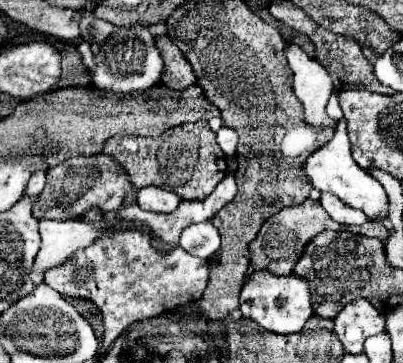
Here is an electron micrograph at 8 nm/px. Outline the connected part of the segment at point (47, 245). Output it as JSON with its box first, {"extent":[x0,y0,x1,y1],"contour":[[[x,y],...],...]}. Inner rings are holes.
{"extent":[31,218,117,285],"contour":[[[107,218],[105,225],[101,223],[83,223],[83,221],[51,221],[39,219],[41,233],[41,249],[35,257],[31,279],[35,285],[43,283],[43,273],[51,267],[67,261],[77,249],[87,247],[103,227],[115,228],[117,222]]]}

